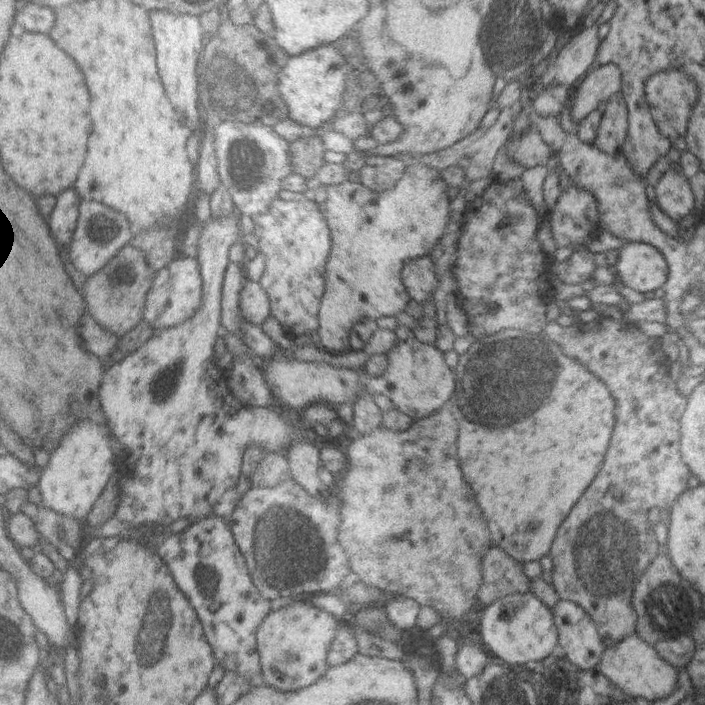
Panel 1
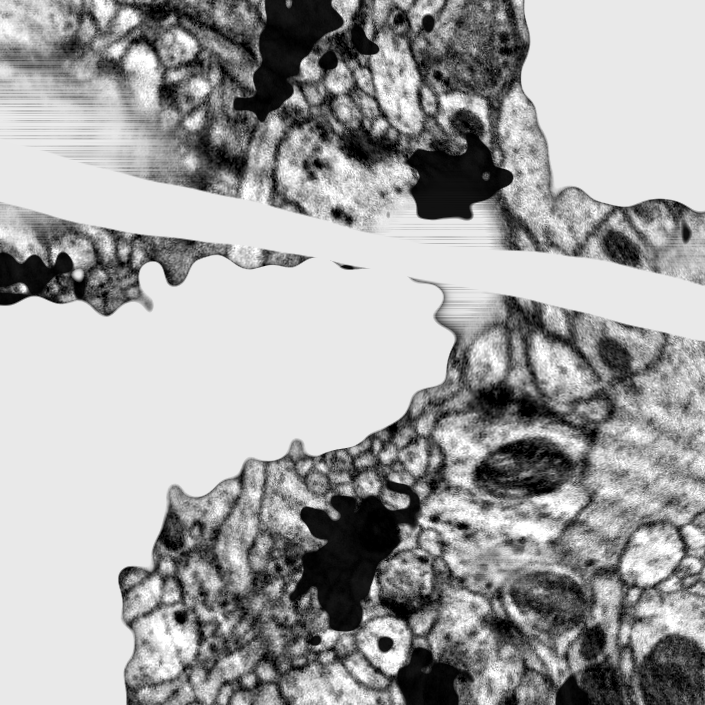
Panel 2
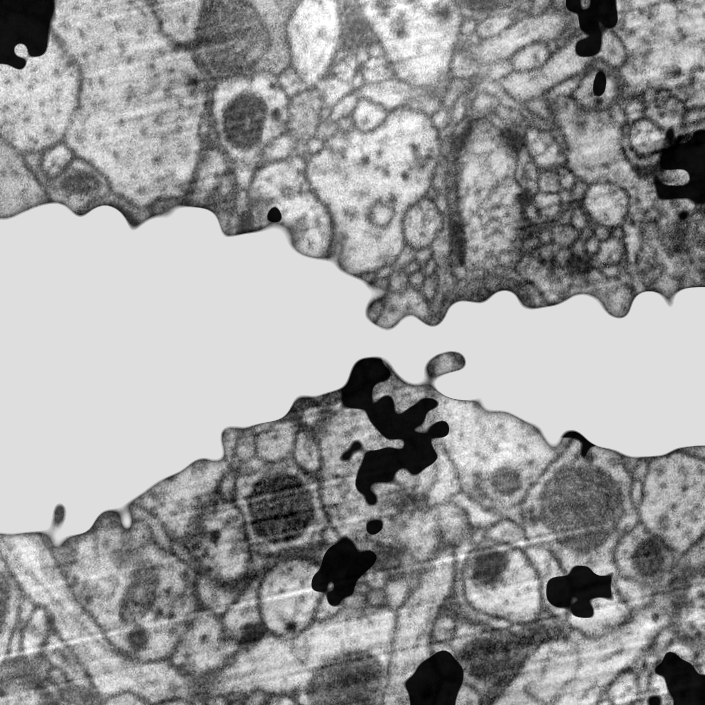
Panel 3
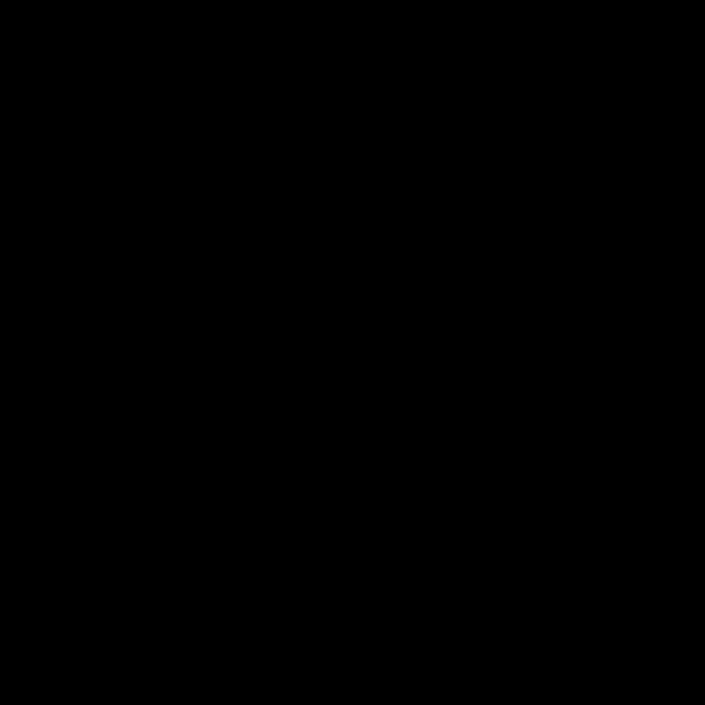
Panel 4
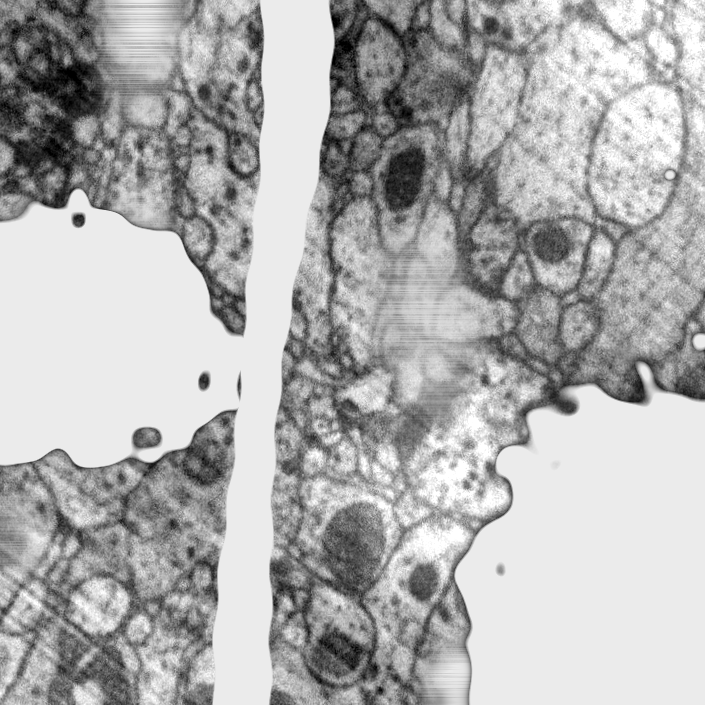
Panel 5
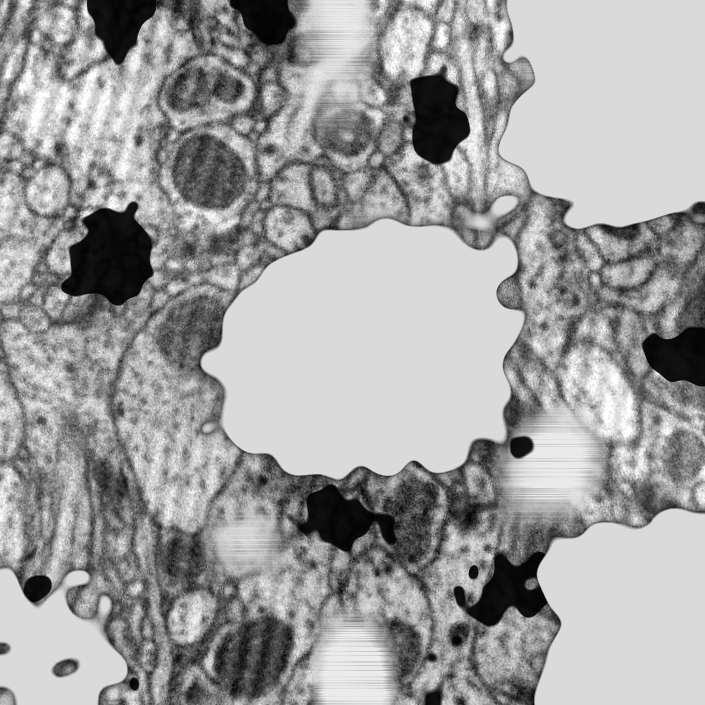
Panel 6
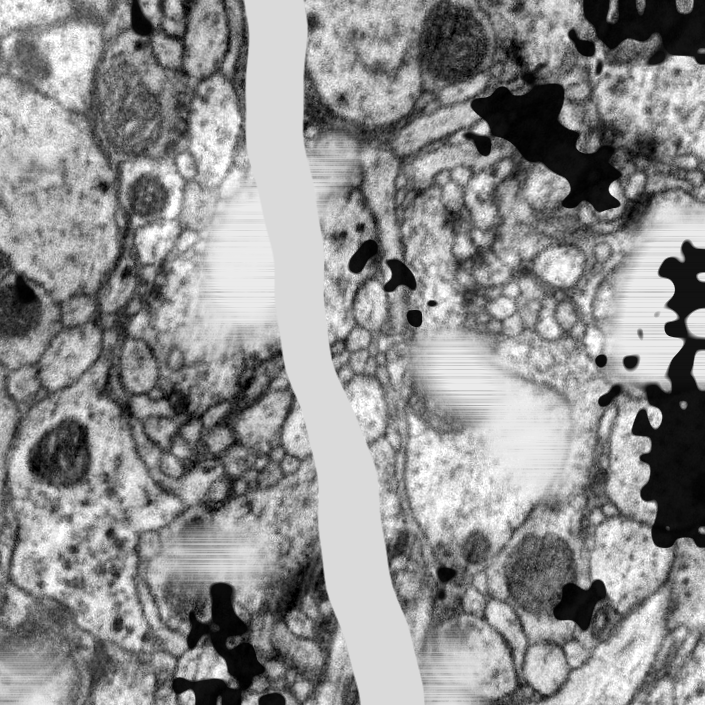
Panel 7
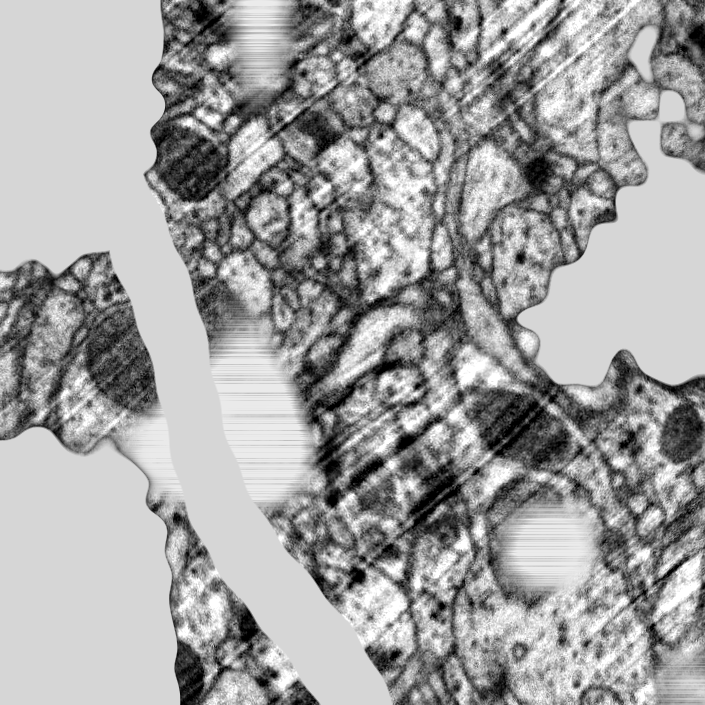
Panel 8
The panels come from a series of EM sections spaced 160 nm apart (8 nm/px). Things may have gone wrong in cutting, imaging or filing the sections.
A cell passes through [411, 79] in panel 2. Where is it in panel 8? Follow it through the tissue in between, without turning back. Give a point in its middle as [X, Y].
[381, 4]

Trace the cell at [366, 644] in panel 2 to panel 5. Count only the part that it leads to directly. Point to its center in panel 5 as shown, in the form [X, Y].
[340, 634]

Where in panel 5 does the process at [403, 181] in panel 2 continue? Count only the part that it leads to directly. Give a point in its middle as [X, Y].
[244, 212]

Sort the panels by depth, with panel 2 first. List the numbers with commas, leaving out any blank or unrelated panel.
2, 7, 3, 1, 5, 6, 8

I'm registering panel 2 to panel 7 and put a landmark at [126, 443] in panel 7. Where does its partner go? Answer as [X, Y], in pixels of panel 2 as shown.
[452, 451]

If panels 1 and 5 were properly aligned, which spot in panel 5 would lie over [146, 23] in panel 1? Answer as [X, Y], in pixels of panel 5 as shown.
[541, 46]

